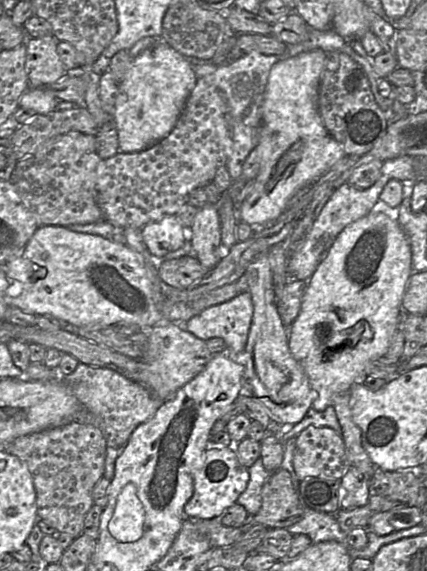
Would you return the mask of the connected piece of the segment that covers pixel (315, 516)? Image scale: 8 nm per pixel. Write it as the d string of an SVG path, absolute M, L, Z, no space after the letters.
M306 504L303 518L287 529L293 535L308 535L313 543L333 540L347 544L347 533L341 529L334 514L317 511Z

